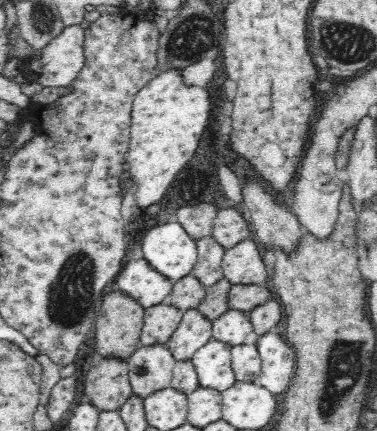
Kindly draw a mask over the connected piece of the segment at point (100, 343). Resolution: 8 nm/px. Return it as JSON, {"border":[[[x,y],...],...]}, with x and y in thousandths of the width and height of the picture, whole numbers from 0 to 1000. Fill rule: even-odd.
{"border":[[[302,671],[292,682],[281,682],[281,689],[271,689],[268,710],[271,717],[260,722],[260,735],[252,735],[249,742],[252,812],[273,833],[316,833],[337,840],[374,803],[371,777],[385,717],[369,712],[345,689],[318,682]]]}

